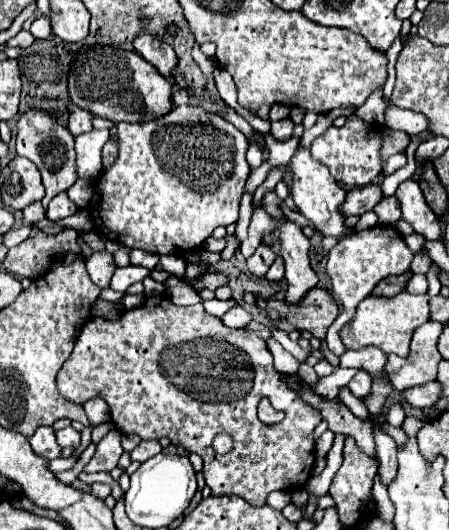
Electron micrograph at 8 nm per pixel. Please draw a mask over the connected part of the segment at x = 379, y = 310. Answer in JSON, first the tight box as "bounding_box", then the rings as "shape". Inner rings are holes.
{"bounding_box":[340,292,430,356],"shape":[[[400,292],[394,298],[378,298],[378,296],[368,296],[364,298],[358,308],[354,318],[344,324],[340,330],[340,340],[344,348],[356,350],[356,348],[366,348],[366,346],[376,346],[380,348],[386,356],[396,354],[396,356],[408,356],[410,354],[410,342],[412,342],[412,332],[430,320],[428,312],[428,296],[414,296]]]}

